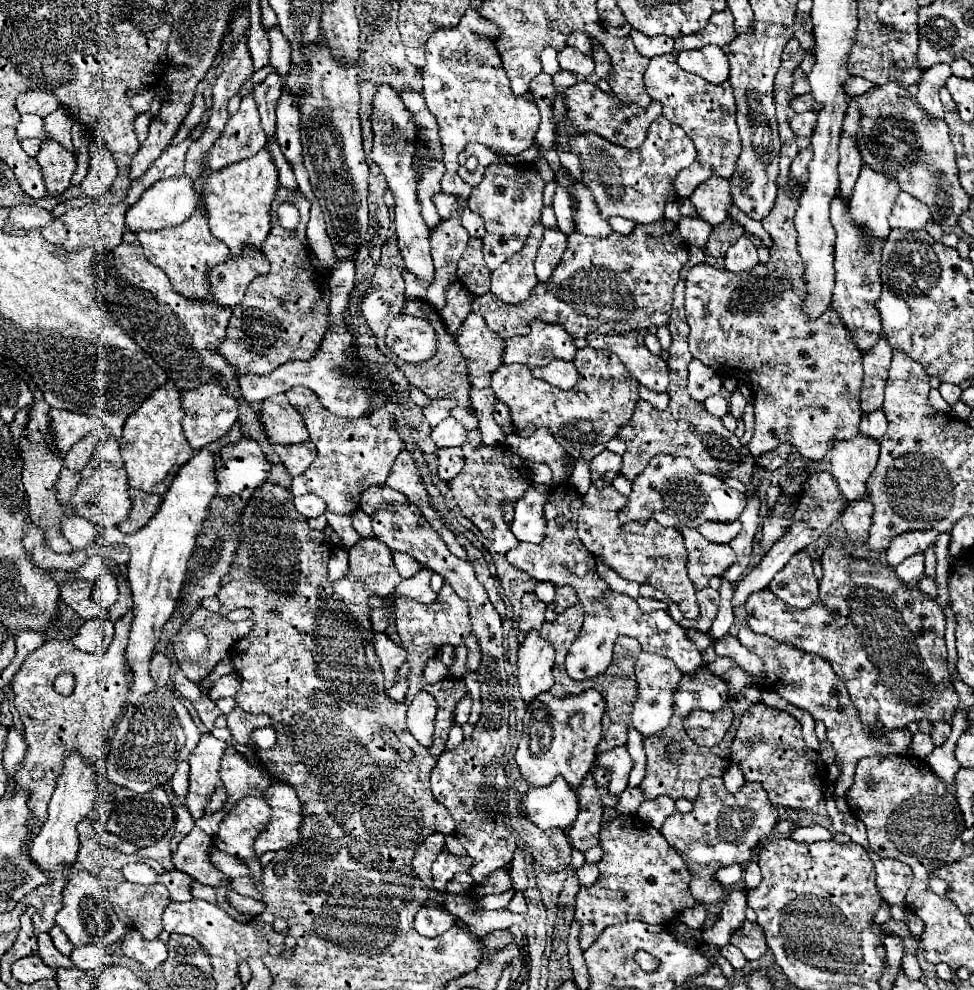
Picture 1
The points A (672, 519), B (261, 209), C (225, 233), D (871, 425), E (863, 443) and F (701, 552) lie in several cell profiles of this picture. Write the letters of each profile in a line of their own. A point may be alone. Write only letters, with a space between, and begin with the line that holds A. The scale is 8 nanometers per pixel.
A
B C
D
E
F

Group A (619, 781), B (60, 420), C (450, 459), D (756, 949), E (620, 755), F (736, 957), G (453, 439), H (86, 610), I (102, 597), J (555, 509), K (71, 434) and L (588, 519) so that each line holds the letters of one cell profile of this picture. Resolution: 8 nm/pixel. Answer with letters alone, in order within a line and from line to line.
A E
B K
C
D
F
G
H
I
J
L

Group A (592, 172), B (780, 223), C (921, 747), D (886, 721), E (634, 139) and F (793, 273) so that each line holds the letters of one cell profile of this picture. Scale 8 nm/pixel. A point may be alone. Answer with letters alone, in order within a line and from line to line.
A
B F
C
D
E

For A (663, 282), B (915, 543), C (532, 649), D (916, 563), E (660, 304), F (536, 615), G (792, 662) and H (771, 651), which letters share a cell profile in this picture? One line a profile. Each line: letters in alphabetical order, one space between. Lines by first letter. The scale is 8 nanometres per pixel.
A E
B
C
D
F
G H

